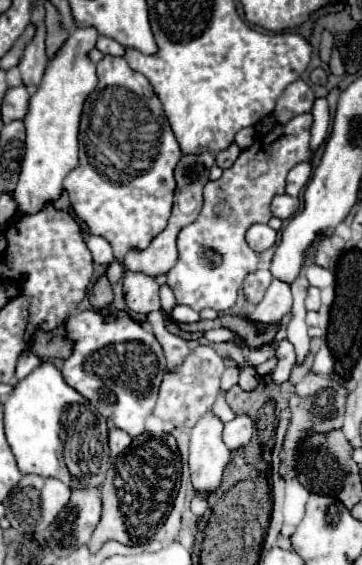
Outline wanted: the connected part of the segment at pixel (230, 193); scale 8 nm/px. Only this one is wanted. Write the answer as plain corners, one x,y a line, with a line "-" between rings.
311,112
291,118
287,124
275,124
273,130
257,136
251,146
241,150
235,164
223,170
219,180
205,184
203,208
197,220
179,232
179,260
167,272
167,284
175,292
177,304
185,304
197,312
203,308
223,312
235,306
243,278
259,268
259,256
247,246
245,232
257,222
271,220
271,200
277,194
285,194
287,172
295,164
311,160
311,126

